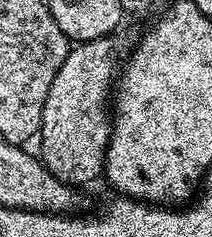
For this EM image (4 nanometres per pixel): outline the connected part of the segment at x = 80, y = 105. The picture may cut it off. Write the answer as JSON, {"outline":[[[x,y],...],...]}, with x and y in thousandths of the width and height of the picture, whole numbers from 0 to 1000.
{"outline":[[[528,148],[377,173],[321,203],[307,266],[288,266],[288,300],[269,300],[250,354],[231,367],[231,401],[212,414],[175,646],[203,700],[269,755],[311,764],[325,781],[368,785],[392,772],[373,764],[448,764],[491,743],[486,688],[533,540],[533,494],[519,473],[505,481],[505,443],[514,460],[533,346],[571,274],[552,160],[557,152]]]}

